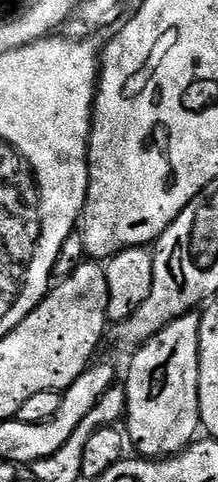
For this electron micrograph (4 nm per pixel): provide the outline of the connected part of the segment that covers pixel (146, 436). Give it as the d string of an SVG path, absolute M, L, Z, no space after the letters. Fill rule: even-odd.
M191 311L172 319L166 327L156 331L156 335L141 342L130 361L130 370L126 373L126 415L124 429L131 446L139 449L146 459L173 457L181 453L191 441L199 436L202 416L200 415L200 323L201 316Z

